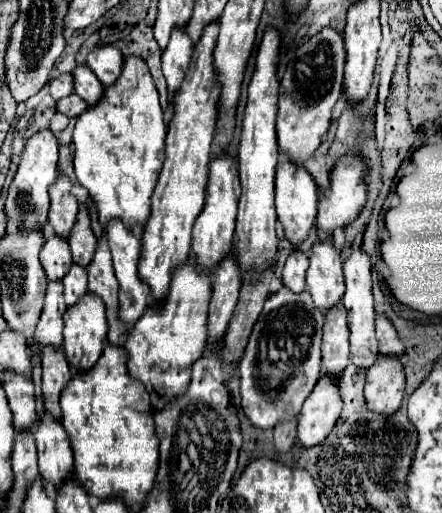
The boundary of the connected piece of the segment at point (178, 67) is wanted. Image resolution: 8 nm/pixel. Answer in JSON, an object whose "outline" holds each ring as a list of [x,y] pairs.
{"outline":[[[174,29],[168,41],[168,47],[162,53],[162,71],[164,77],[168,81],[168,91],[170,91],[170,103],[172,103],[172,95],[174,91],[180,87],[182,79],[184,79],[184,71],[190,65],[190,57],[192,57],[192,39],[188,37],[188,33],[184,29]]]}

